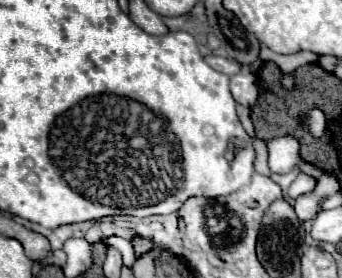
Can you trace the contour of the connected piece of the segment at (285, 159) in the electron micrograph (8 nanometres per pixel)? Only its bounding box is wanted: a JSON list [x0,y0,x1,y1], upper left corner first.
[267,137,299,173]

